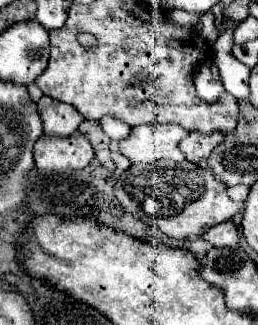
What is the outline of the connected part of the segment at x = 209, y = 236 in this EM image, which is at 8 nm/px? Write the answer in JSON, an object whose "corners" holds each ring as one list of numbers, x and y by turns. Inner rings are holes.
{"corners":[[223,221,215,227,211,227,203,237,213,247,235,247,239,243,239,233,237,233,237,227,233,221]]}

